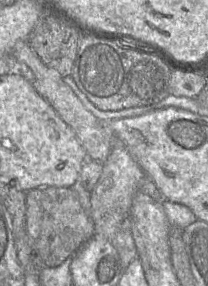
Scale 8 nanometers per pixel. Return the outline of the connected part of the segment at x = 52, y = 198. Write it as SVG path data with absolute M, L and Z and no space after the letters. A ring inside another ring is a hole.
M46 186L26 192L26 230L34 241L40 257L47 267L56 267L95 235L95 228L89 214L82 208L78 196L71 187Z

